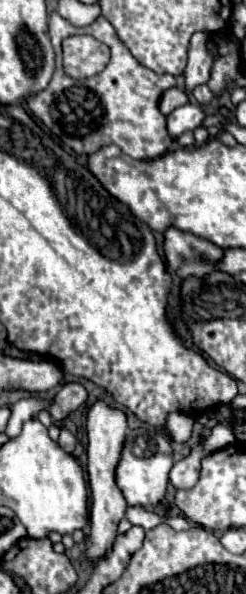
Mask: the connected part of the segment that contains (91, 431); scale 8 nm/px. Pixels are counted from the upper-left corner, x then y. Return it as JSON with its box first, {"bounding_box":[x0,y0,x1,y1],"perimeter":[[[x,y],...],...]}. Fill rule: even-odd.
{"bounding_box":[86,400,126,566],"perimeter":[[[98,400],[88,412],[88,484],[90,484],[90,546],[86,550],[88,564],[94,566],[96,562],[104,560],[112,550],[118,522],[126,514],[126,500],[118,486],[114,486],[114,466],[118,464],[118,454],[122,452],[122,442],[126,438],[126,416],[108,406],[104,400]]]}

